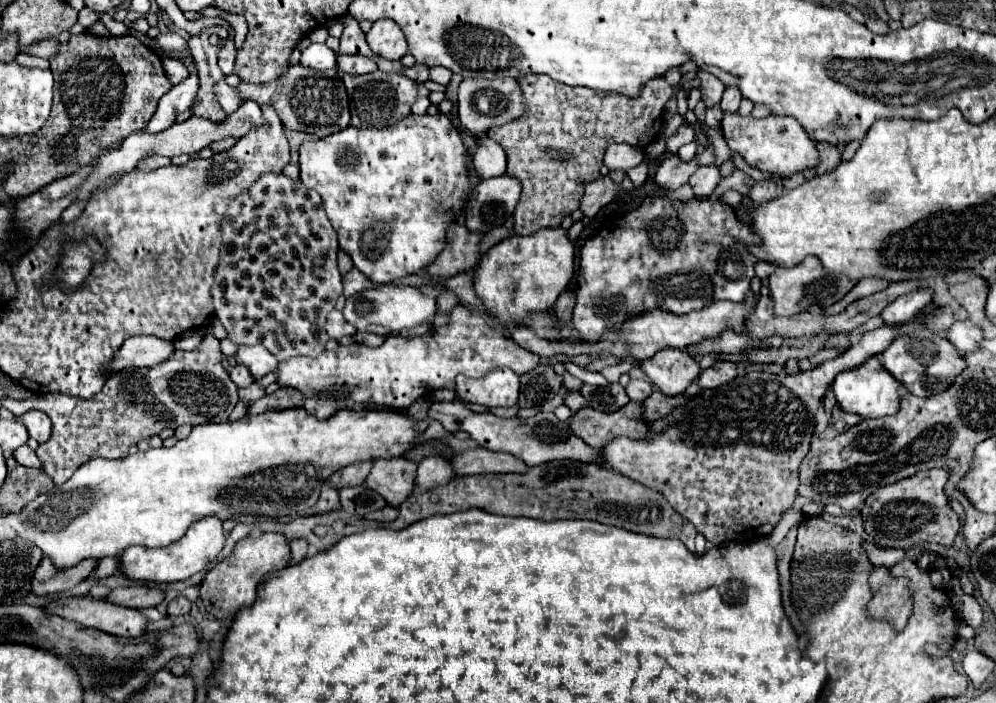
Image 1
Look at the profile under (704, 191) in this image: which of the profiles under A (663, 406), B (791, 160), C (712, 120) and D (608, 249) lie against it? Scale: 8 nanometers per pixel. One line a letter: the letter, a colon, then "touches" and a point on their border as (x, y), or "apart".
A: apart
B: apart
C: apart
D: touches (701, 198)

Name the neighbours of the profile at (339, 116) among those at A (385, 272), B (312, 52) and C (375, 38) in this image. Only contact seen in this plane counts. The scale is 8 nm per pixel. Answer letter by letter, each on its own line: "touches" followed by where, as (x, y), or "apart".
A: touches (332, 133)
B: touches (316, 69)
C: apart

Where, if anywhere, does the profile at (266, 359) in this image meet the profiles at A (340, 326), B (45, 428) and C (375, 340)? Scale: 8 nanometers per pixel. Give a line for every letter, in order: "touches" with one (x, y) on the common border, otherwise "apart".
A: apart
B: apart
C: apart

